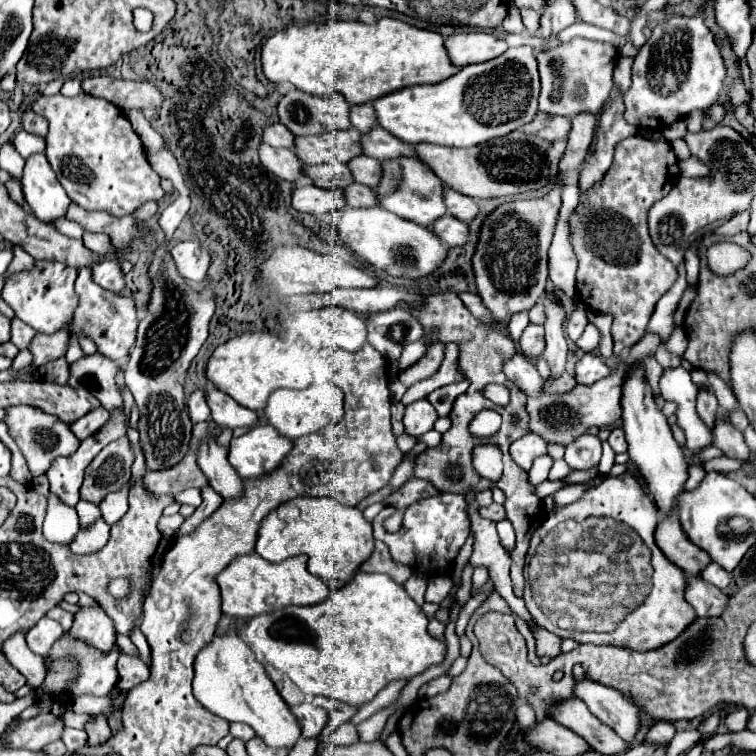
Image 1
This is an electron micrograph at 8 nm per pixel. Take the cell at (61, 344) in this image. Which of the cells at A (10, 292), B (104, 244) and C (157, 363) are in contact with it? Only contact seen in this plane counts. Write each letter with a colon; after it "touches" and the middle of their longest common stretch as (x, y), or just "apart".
A: touches (50, 333)
B: apart
C: apart

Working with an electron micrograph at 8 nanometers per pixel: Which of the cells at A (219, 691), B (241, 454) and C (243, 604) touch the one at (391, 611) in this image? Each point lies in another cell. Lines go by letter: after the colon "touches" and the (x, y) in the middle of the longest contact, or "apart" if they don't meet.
A: touches (249, 646)
B: apart
C: touches (288, 605)

